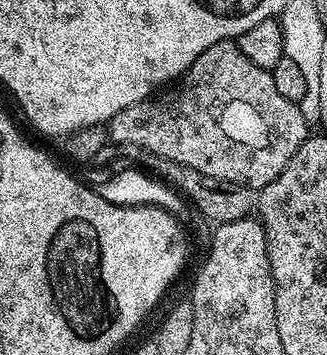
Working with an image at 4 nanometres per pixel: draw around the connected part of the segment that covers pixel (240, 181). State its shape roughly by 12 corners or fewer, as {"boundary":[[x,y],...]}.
{"boundary":[[235,41],[109,121],[112,144],[262,189],[308,136]]}

